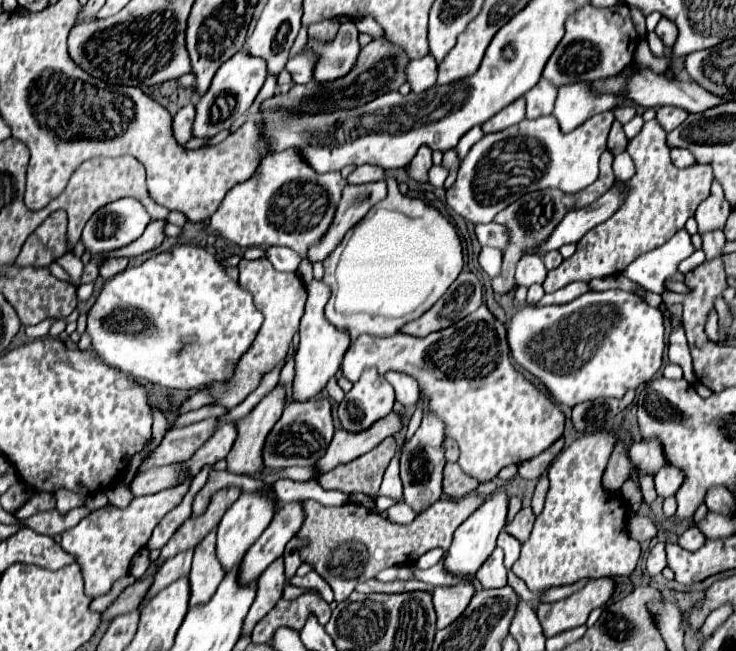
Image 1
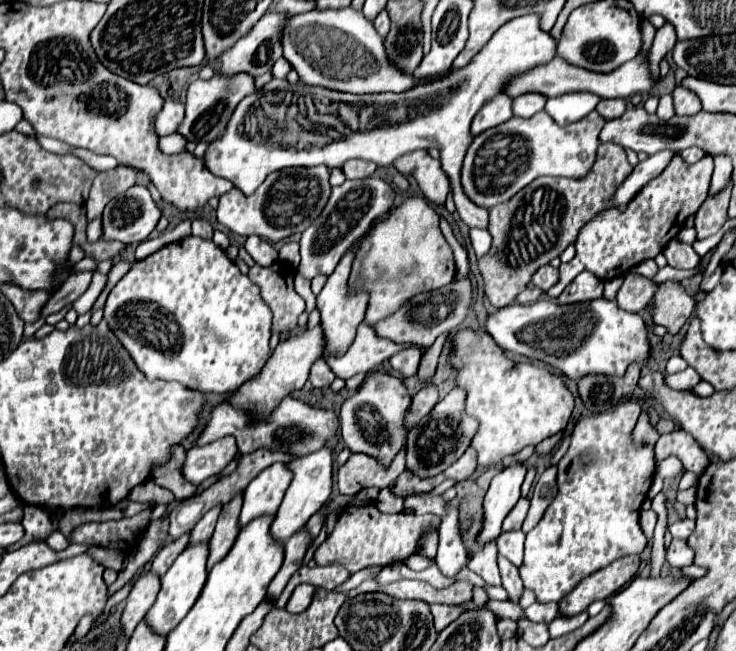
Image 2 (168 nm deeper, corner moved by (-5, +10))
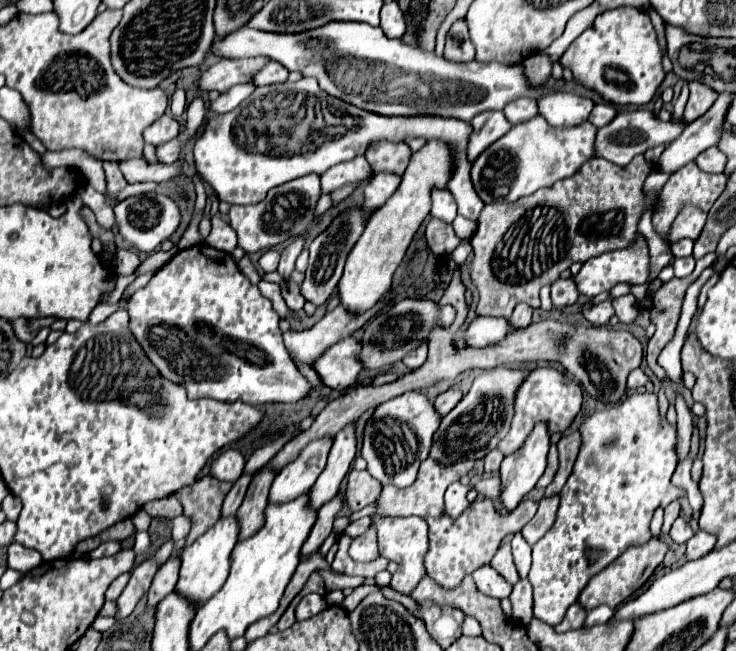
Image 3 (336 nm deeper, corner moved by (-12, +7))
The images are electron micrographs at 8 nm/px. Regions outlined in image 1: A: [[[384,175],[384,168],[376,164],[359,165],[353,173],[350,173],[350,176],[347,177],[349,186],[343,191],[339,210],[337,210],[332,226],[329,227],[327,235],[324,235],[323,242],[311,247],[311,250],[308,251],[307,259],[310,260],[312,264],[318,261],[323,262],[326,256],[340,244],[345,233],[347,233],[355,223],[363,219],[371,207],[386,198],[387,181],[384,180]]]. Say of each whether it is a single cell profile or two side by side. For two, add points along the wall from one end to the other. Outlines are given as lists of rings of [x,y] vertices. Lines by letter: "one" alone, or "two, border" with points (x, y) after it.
A: two, border (383, 180), (366, 183), (349, 184)

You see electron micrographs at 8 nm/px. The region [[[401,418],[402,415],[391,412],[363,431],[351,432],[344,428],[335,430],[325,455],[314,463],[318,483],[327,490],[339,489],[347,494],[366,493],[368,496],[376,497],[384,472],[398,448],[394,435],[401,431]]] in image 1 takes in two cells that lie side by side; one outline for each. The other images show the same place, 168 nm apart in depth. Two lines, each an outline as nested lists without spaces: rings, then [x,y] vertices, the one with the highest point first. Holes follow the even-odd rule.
[[[391,412],[363,431],[351,432],[344,428],[335,430],[325,455],[314,463],[318,476],[331,471],[337,465],[349,463],[365,452],[371,451],[388,436],[394,436],[403,426],[401,418],[402,415]]]
[[[388,436],[371,451],[318,476],[318,483],[327,490],[339,489],[347,494],[366,493],[376,497],[384,472],[398,448],[396,444],[395,437]]]

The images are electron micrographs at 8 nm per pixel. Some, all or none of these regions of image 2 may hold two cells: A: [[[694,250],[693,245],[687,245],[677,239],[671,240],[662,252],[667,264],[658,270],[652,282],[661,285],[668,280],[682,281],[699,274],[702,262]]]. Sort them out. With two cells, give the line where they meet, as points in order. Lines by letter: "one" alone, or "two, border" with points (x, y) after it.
A: two, border (700, 260), (691, 269), (675, 268), (669, 264), (666, 265)

